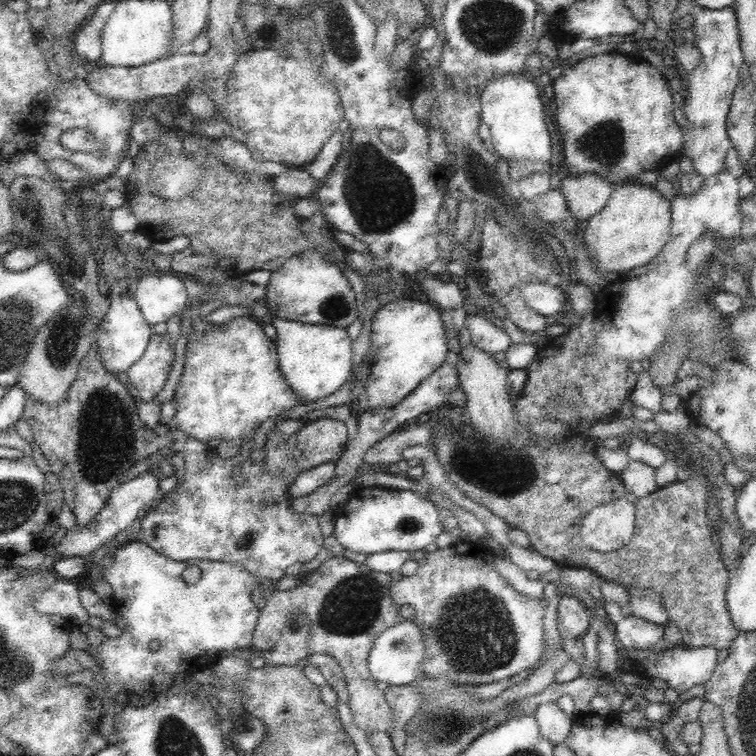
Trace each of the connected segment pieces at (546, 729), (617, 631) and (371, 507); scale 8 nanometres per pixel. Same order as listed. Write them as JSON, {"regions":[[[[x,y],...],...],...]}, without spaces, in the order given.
{"regions":[[[[547,702],[538,706],[534,717],[538,721],[540,735],[554,746],[565,742],[572,726],[574,714],[569,715],[564,712],[557,702]]],[[[634,615],[624,616],[613,631],[620,644],[624,648],[628,648],[632,653],[639,649],[647,649],[662,640],[664,636],[665,626],[642,620]]],[[[356,485],[350,493],[350,498],[334,509],[335,529],[332,535],[345,549],[366,555],[384,552],[384,550],[408,552],[424,550],[443,531],[442,523],[438,519],[438,510],[439,506],[434,505],[430,499],[412,490],[378,488],[378,486],[364,488]]]]}

